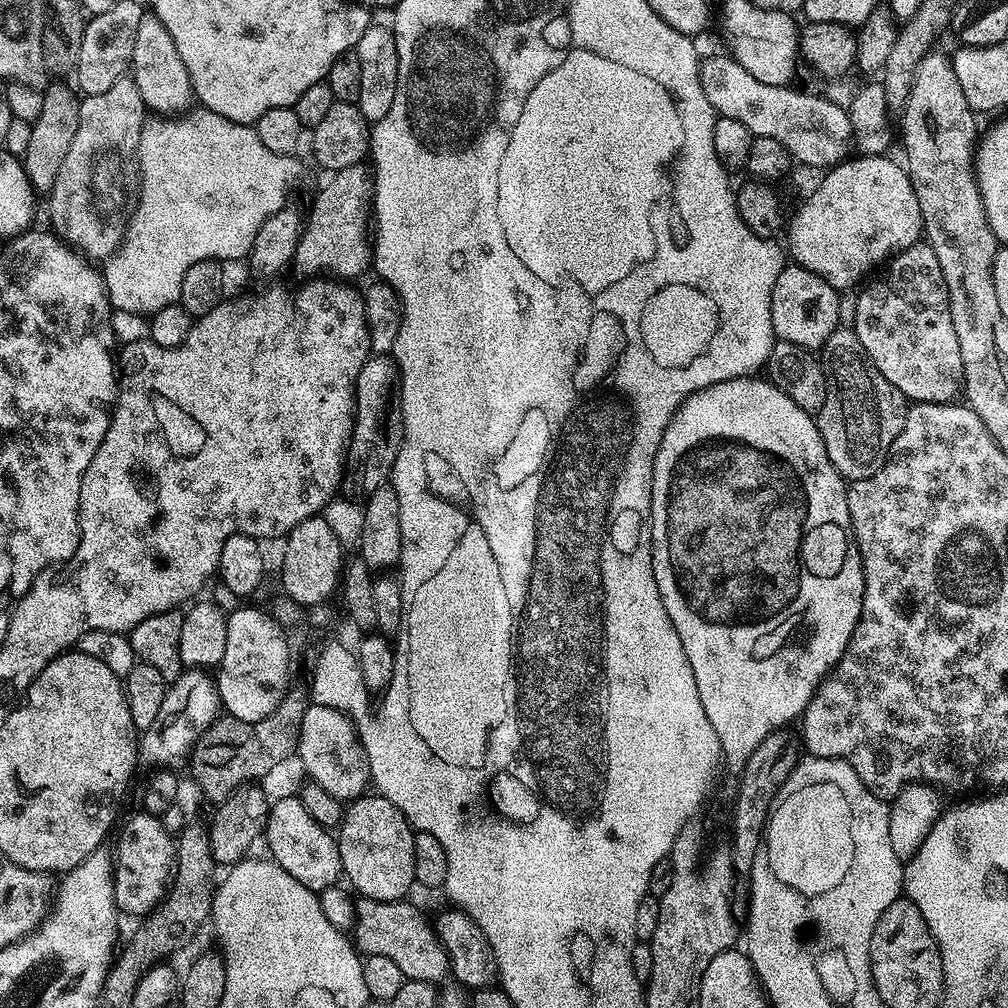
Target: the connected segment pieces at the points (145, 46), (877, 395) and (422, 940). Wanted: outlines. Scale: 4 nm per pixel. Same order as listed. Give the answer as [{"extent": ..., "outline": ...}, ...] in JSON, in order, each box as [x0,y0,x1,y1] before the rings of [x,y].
[{"extent":[130,14,194,114],"outline":[[[145,14],[141,24],[138,26],[138,34],[134,38],[134,54],[132,55],[132,67],[130,75],[132,81],[138,86],[138,94],[142,94],[142,102],[145,109],[161,108],[159,111],[164,114],[181,113],[188,105],[193,103],[194,93],[192,83],[186,74],[186,66],[182,66],[182,57],[178,54],[178,46],[174,46],[174,38],[170,38],[170,30],[164,32],[166,26],[151,14]]]},{"extent":[814,327,910,481],"outline":[[[838,327],[834,334],[830,334],[830,338],[826,338],[822,349],[822,363],[826,378],[826,402],[822,402],[822,410],[815,413],[814,419],[822,434],[826,454],[845,481],[870,478],[870,474],[878,474],[892,448],[894,438],[898,438],[906,422],[910,401],[902,394],[902,390],[890,386],[890,382],[882,378],[878,366],[874,366],[862,342],[858,342],[858,334],[851,327]]]},{"extent":[354,898,450,982],"outline":[[[360,898],[355,901],[354,944],[364,956],[390,958],[410,980],[437,982],[450,972],[448,955],[436,929],[414,905],[403,900],[375,900]]]}]

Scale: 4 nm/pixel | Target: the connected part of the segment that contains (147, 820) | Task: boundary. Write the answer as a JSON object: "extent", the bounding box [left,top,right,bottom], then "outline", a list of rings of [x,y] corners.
{"extent":[114,811,176,918],"outline":[[[137,811],[137,816],[132,816],[124,824],[120,832],[120,841],[114,847],[114,898],[116,907],[121,913],[128,916],[143,918],[153,912],[159,906],[165,894],[168,893],[168,885],[172,882],[172,873],[176,866],[176,846],[174,836],[163,829],[163,822],[159,816],[151,816],[149,812]]]}

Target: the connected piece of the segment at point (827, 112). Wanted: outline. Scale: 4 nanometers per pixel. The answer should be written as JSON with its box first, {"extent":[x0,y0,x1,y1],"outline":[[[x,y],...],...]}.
{"extent":[699,55,854,169],"outline":[[[731,55],[708,56],[699,61],[700,86],[704,92],[706,102],[715,110],[717,116],[726,118],[738,118],[746,130],[750,130],[753,137],[765,136],[774,138],[786,146],[786,150],[792,155],[793,161],[797,165],[809,164],[812,168],[827,169],[835,166],[845,159],[844,139],[853,135],[854,129],[848,121],[848,113],[843,107],[840,108],[832,100],[823,100],[820,96],[810,96],[804,92],[794,92],[790,86],[770,86],[766,82],[758,82],[754,74],[746,74],[737,60],[732,59]]]}

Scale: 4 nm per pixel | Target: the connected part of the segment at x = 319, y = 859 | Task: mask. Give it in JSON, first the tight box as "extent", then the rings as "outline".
{"extent":[263,795,342,894],"outline":[[[299,795],[284,796],[268,809],[268,825],[264,827],[263,839],[268,840],[271,859],[275,860],[290,878],[302,882],[310,891],[317,894],[328,887],[339,885],[342,880],[340,871],[340,845],[337,837],[329,829],[314,822],[306,806],[302,806]]]}

